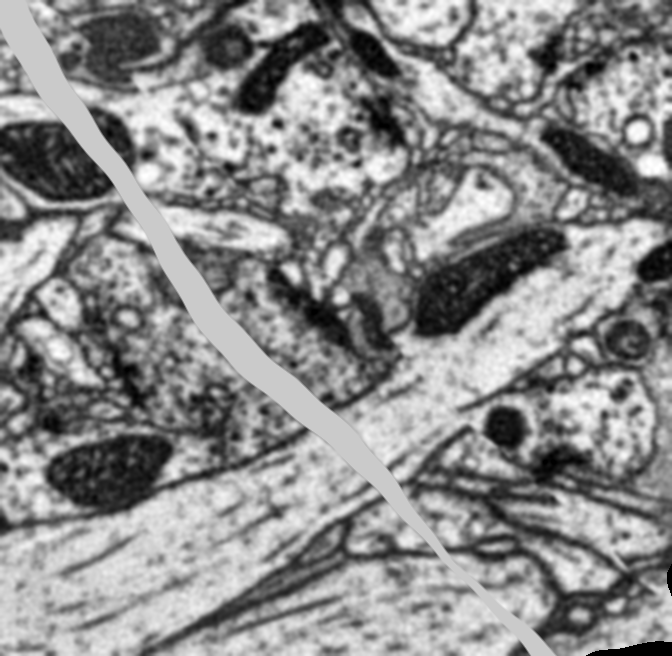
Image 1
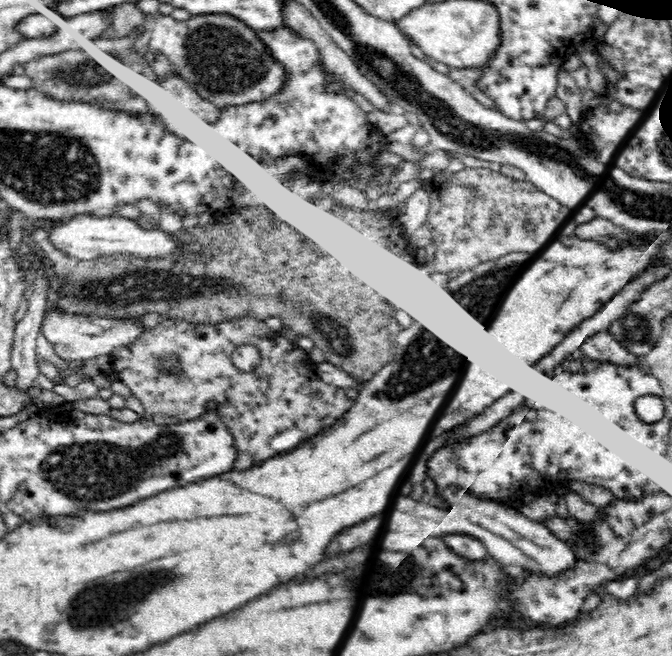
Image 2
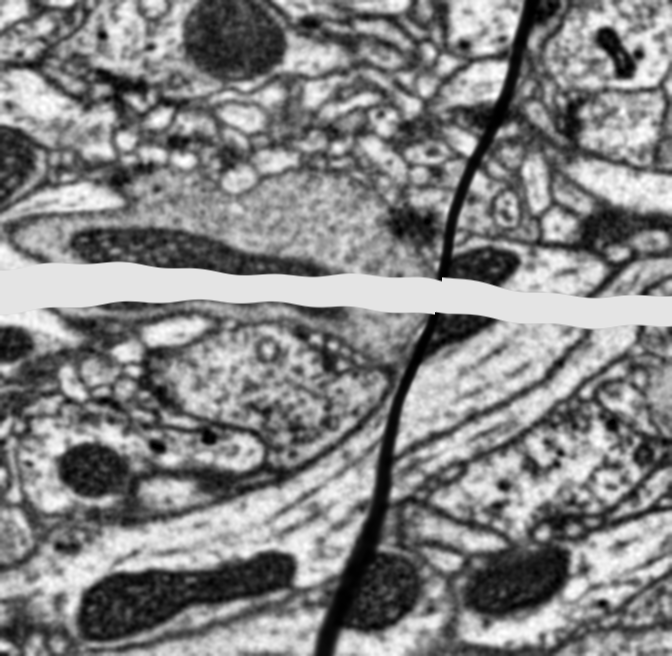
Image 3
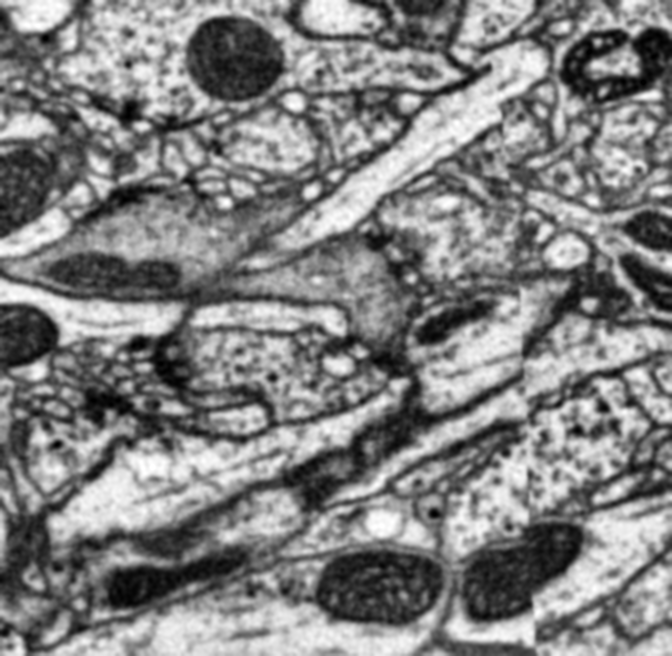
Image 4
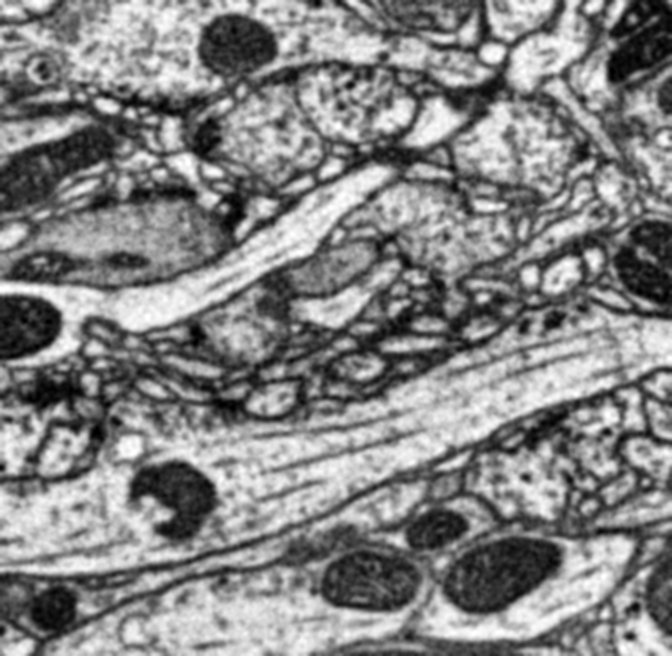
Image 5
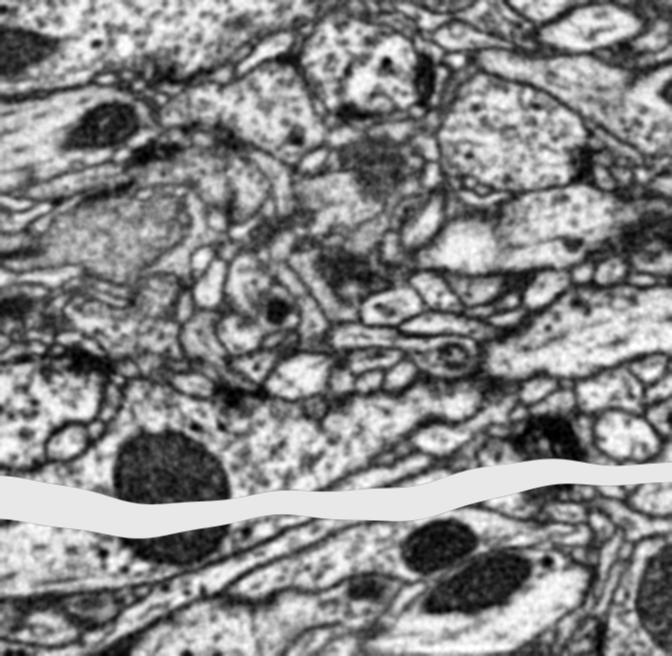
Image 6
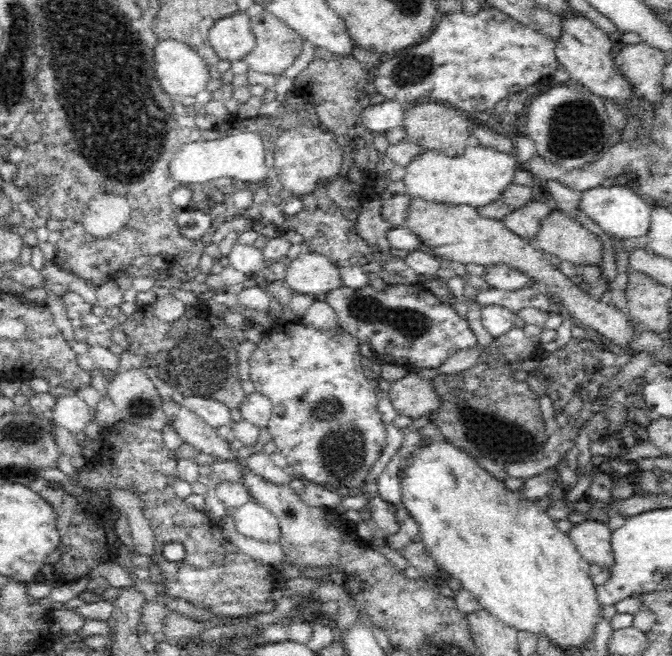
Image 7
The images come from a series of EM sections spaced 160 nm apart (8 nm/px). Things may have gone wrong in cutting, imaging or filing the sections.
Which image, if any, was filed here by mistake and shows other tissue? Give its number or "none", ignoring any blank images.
7

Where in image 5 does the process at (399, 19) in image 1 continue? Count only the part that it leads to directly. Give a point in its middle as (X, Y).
(520, 2)

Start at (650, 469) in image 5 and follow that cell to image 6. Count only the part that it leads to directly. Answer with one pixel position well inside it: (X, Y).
(620, 434)

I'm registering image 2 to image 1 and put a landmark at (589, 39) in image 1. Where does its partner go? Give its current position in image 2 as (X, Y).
(591, 67)

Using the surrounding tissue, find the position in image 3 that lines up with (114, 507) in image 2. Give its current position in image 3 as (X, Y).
(129, 511)

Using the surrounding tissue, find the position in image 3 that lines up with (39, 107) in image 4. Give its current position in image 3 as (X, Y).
(41, 89)

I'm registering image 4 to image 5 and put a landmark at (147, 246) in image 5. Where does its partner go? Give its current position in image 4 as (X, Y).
(148, 255)

